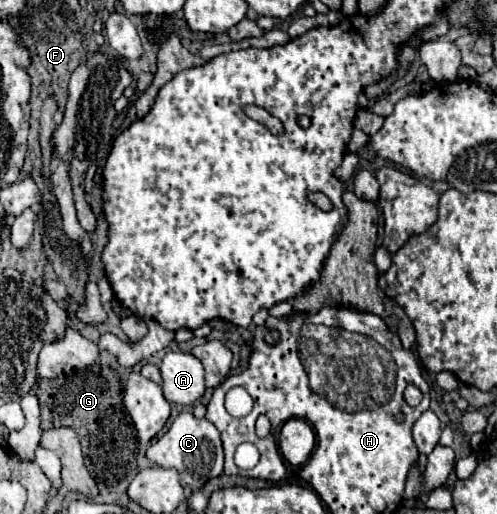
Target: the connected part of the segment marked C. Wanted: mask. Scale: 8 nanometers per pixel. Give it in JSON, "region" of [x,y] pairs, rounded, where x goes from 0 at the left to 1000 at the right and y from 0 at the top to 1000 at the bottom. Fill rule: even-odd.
{"region":[[[382,800],[362,804],[342,835],[314,858],[314,866],[302,866],[294,877],[294,893],[314,901],[330,912],[354,912],[362,920],[362,936],[370,951],[398,955],[410,947],[410,940],[427,928],[439,928],[447,920],[451,905],[451,874],[439,846],[439,835],[419,815],[394,815]]]}

